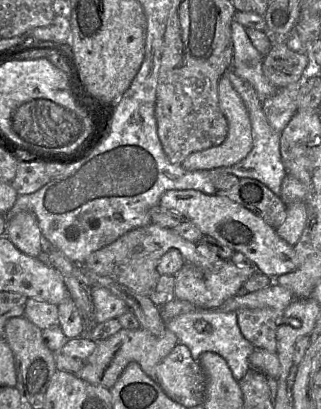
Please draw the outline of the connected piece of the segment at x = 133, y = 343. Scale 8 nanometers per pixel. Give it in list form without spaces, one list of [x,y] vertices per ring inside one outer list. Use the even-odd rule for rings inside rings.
[[[122,328],[112,336],[97,342],[96,348],[86,365],[76,375],[82,380],[111,389],[129,363],[135,361],[143,371],[154,379],[156,365],[164,359],[179,343],[177,336],[166,329],[163,335],[156,336],[139,328],[136,330]]]

